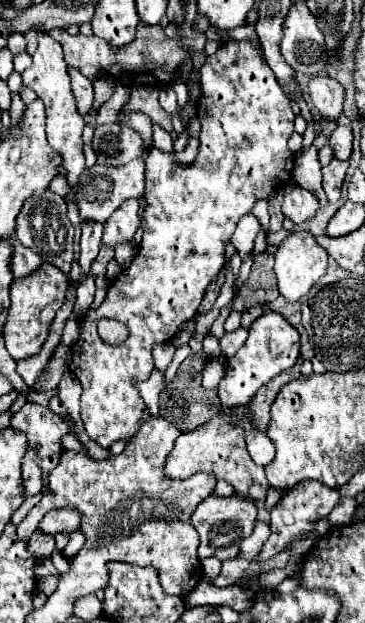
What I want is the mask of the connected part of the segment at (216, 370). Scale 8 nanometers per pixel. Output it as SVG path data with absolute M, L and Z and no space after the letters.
M212 360L212 362L206 364L206 368L204 368L204 388L210 390L210 388L216 388L220 384L220 380L226 374L226 372L222 372L222 368L226 368L226 362L222 364L222 362Z

